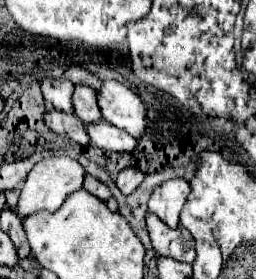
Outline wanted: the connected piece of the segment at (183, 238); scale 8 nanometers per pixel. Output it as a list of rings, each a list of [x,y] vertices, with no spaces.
[[[147,213],[147,231],[155,253],[183,261],[183,263],[193,263],[195,241],[185,227],[169,229],[167,225],[163,225],[163,221],[159,221],[159,217],[155,217],[153,213]]]

